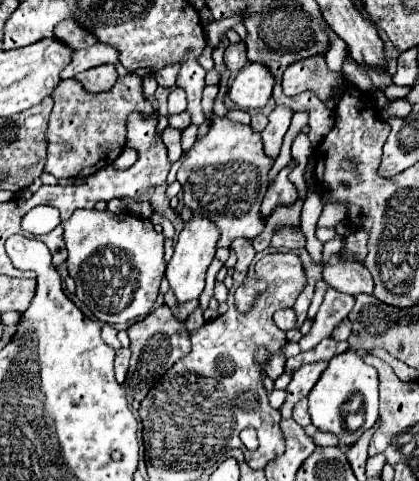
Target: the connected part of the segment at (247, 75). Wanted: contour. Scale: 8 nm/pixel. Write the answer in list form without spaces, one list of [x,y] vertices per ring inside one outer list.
[[[248,63],[248,67],[240,69],[230,83],[228,95],[244,111],[262,109],[268,103],[274,85],[276,79],[272,79],[272,71],[268,71],[268,67],[262,63]]]

